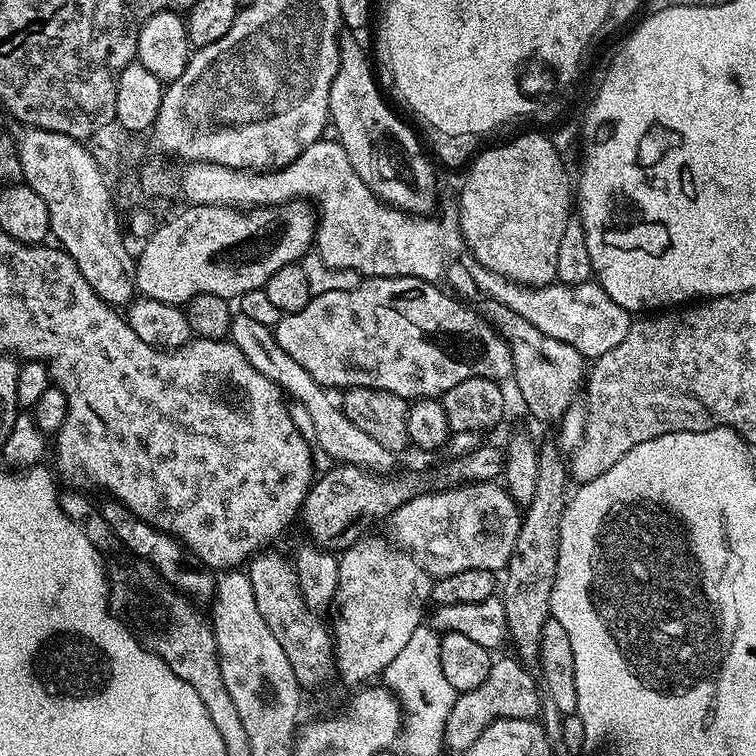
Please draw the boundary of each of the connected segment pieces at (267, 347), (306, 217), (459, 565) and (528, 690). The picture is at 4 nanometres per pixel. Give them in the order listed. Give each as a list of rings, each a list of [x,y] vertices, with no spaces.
[[[235,313],[231,320],[229,339],[238,346],[242,354],[260,374],[279,385],[281,391],[295,402],[304,406],[314,424],[315,445],[320,446],[333,461],[337,463],[358,465],[377,474],[391,473],[395,468],[397,455],[383,448],[363,430],[356,428],[341,410],[341,407],[329,397],[329,391],[324,386],[310,377],[305,369],[279,346],[275,331],[262,325],[262,322],[253,321],[245,315]]]
[[[301,199],[247,210],[228,208],[225,204],[188,204],[177,216],[170,217],[161,228],[159,225],[143,241],[144,249],[140,257],[138,254],[134,260],[135,291],[141,296],[158,298],[158,302],[177,306],[187,304],[190,298],[198,294],[238,298],[246,294],[246,290],[263,288],[274,270],[303,261],[313,247],[317,219],[315,211]]]
[[[467,482],[461,483],[459,486],[448,486],[443,490],[437,490],[435,492],[427,492],[421,496],[415,496],[410,498],[404,504],[398,506],[391,512],[390,520],[392,520],[392,533],[390,533],[391,539],[395,541],[399,547],[408,552],[419,564],[424,567],[424,571],[433,578],[439,578],[441,576],[453,576],[458,574],[462,570],[480,569],[487,572],[496,574],[501,570],[507,569],[508,559],[510,554],[514,550],[514,542],[518,542],[518,530],[520,529],[520,522],[522,519],[521,505],[517,504],[512,499],[512,495],[509,494],[507,487],[500,482]]]
[[[511,655],[493,659],[490,672],[480,686],[474,690],[461,692],[446,718],[444,727],[444,747],[450,753],[462,754],[486,726],[496,720],[536,720],[540,715],[542,690],[528,672],[529,669]]]

